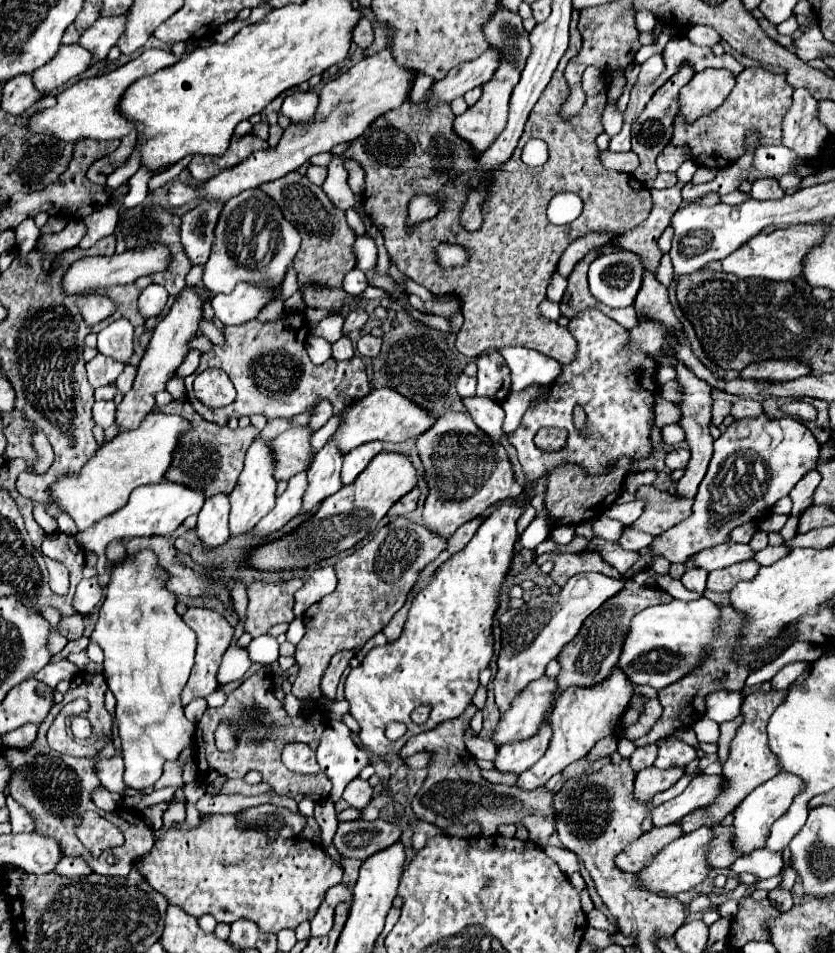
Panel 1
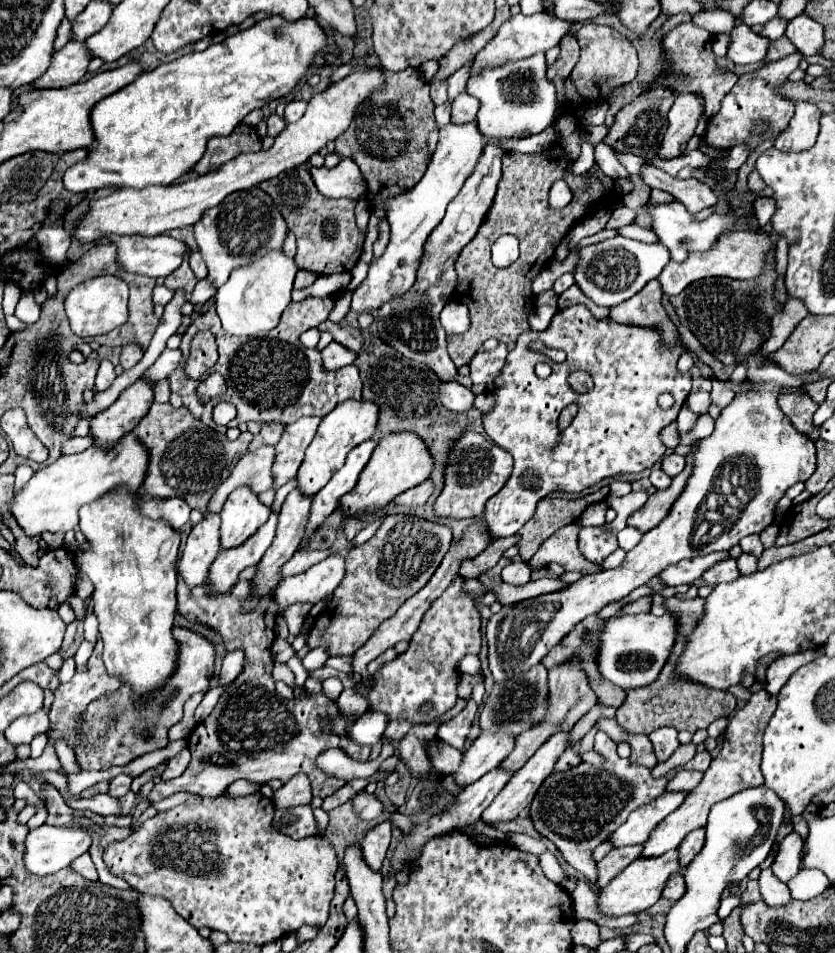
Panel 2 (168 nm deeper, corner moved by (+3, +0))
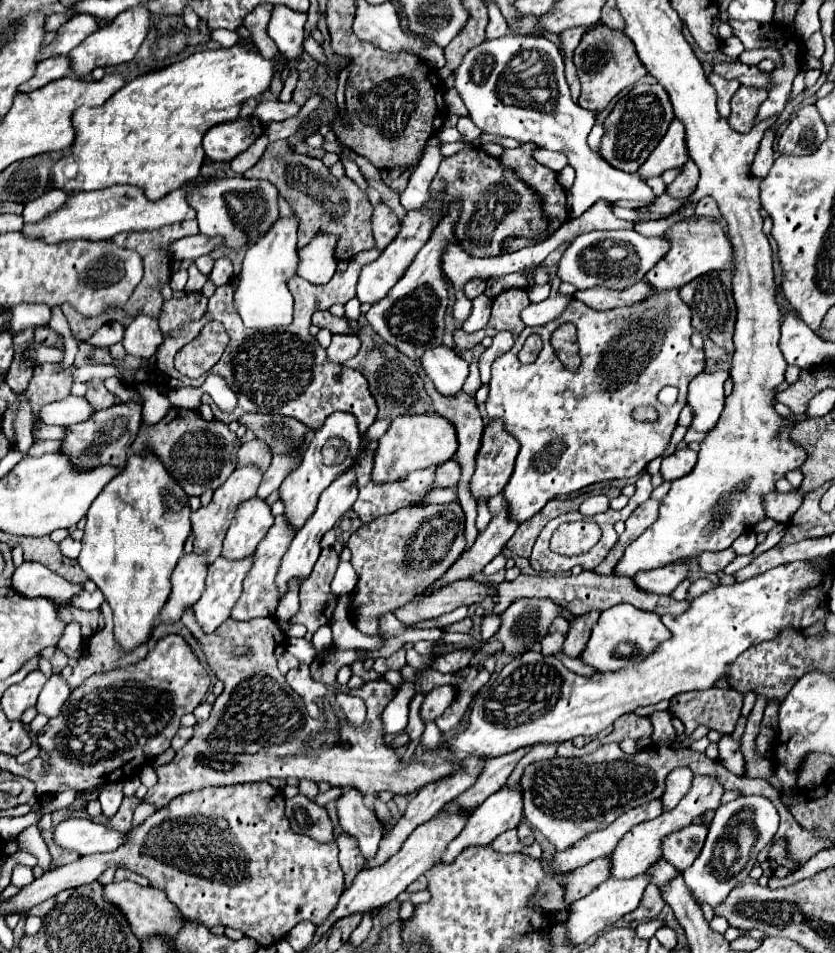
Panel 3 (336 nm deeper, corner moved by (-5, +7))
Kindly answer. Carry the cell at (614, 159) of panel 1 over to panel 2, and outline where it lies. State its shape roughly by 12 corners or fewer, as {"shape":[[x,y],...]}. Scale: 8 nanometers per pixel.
{"shape":[[644,166],[650,188],[672,194],[690,214],[718,202],[700,180],[680,180]]}

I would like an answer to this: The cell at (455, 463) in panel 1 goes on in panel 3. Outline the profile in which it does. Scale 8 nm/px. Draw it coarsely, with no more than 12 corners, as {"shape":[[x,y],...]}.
{"shape":[[490,421],[470,479],[474,499],[502,493],[518,441]]}

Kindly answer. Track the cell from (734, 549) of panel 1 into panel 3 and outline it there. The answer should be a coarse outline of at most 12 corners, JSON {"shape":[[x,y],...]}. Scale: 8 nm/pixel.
{"shape":[[688,563],[644,571],[636,585],[656,595],[670,595],[688,577]]}

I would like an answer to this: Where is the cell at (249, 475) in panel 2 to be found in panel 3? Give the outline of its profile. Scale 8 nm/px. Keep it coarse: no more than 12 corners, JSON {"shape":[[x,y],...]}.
{"shape":[[238,467],[192,513],[194,551],[212,563],[238,503],[256,495],[260,467]]}

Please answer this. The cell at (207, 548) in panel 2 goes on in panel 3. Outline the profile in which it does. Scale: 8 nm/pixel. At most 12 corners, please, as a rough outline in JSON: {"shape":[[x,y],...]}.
{"shape":[[182,555],[172,573],[172,593],[162,623],[180,619],[200,599],[208,561]]}

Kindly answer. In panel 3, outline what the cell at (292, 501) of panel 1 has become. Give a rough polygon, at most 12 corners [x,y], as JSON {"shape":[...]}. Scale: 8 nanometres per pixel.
{"shape":[[248,559],[210,565],[206,589],[194,605],[206,633],[230,617]]}

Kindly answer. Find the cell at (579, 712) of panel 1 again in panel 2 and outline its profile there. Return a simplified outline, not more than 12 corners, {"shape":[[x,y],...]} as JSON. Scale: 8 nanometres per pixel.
{"shape":[[568,732],[554,734],[482,812],[484,824],[514,820],[530,806]]}

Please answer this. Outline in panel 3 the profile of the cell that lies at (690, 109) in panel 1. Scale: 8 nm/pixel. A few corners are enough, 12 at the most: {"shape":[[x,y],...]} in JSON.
{"shape":[[684,123],[668,133],[638,169],[642,179],[688,161]]}

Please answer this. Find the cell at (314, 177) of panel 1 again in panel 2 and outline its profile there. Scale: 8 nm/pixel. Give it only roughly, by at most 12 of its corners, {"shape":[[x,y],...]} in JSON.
{"shape":[[352,160],[310,170],[326,198],[366,196],[366,182]]}

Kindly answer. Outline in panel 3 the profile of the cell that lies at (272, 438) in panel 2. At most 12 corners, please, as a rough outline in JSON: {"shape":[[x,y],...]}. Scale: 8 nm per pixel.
{"shape":[[260,439],[244,443],[238,451],[238,467],[256,463],[266,471],[272,459]]}

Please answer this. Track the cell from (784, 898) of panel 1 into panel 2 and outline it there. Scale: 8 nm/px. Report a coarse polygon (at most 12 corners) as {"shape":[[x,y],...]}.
{"shape":[[770,868],[758,878],[760,894],[770,906],[790,902],[790,890]]}

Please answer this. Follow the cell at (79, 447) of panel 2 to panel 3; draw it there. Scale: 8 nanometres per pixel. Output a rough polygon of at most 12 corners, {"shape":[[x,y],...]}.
{"shape":[[37,440],[30,447],[32,457],[58,453],[60,440]]}

